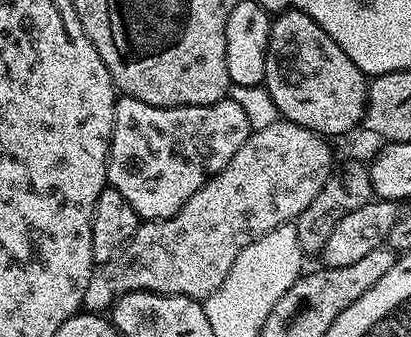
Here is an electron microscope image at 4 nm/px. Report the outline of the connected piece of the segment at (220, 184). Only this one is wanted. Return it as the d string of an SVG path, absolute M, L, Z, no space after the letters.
M285 119L253 130L244 147L240 147L230 162L204 187L200 187L200 191L196 191L184 207L180 207L176 216L163 221L142 221L124 248L95 268L88 291L84 291L83 306L90 311L106 311L119 297L136 291L167 293L173 297L190 297L194 301L205 302L206 297L224 283L224 275L232 271L232 263L236 263L236 255L240 255L244 247L268 235L268 231L276 227L297 222L304 207L316 199L332 168L330 145L331 142L321 133L314 133L308 127L300 127Z

